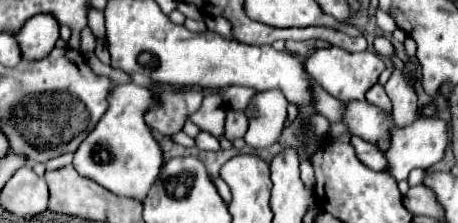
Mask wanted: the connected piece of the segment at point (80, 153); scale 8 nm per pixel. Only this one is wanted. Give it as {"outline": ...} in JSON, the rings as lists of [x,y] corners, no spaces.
{"outline":[[[135,83],[119,85],[109,95],[109,109],[105,117],[101,117],[93,133],[89,133],[89,137],[75,151],[73,167],[77,169],[77,173],[81,173],[81,177],[97,181],[111,193],[117,193],[121,197],[137,197],[139,201],[143,201],[149,187],[159,177],[163,165],[163,153],[153,139],[151,129],[143,121],[147,105],[154,102],[155,96],[145,87],[139,87]]]}

